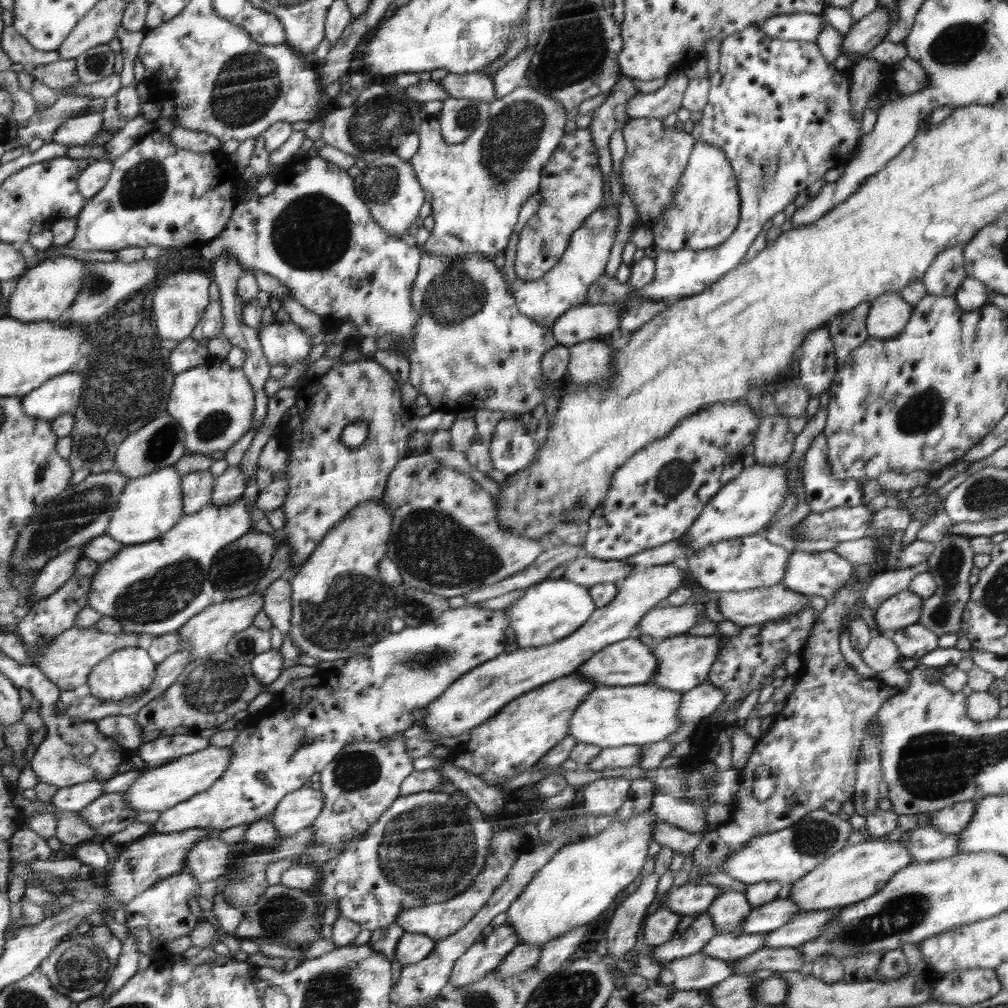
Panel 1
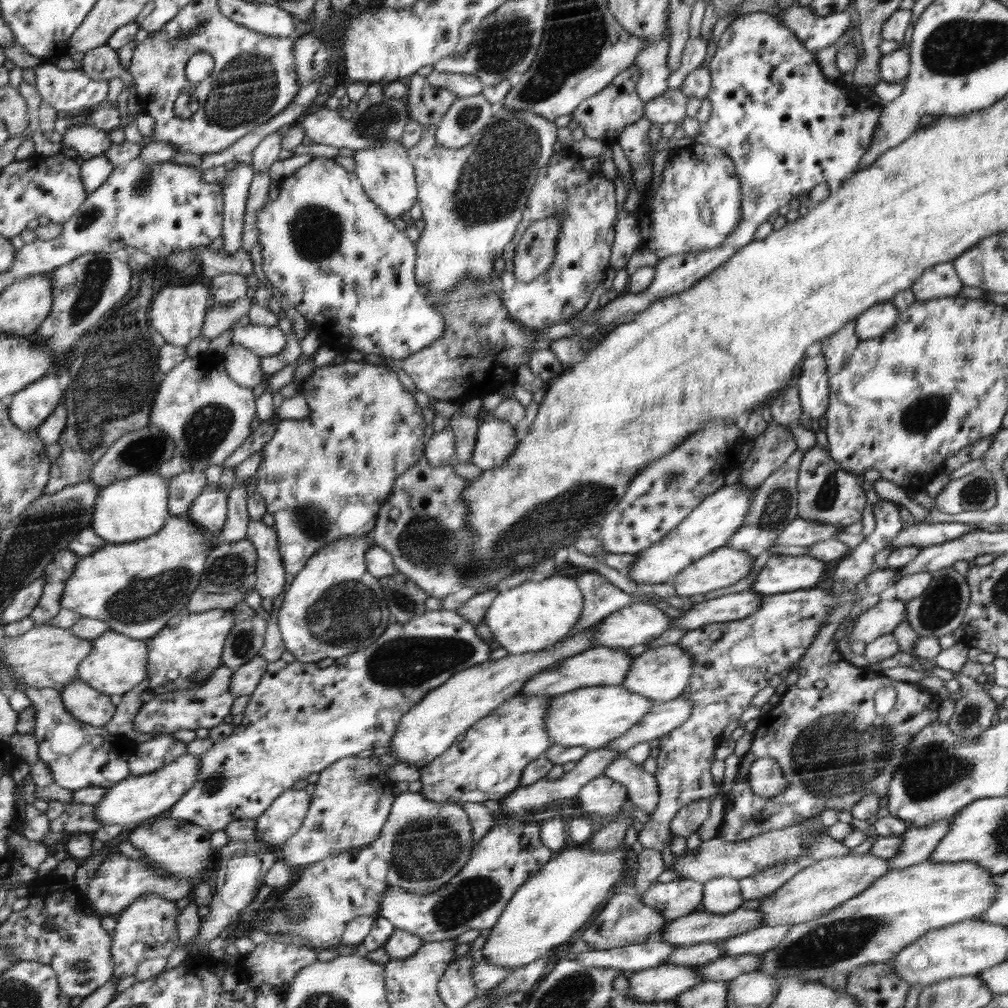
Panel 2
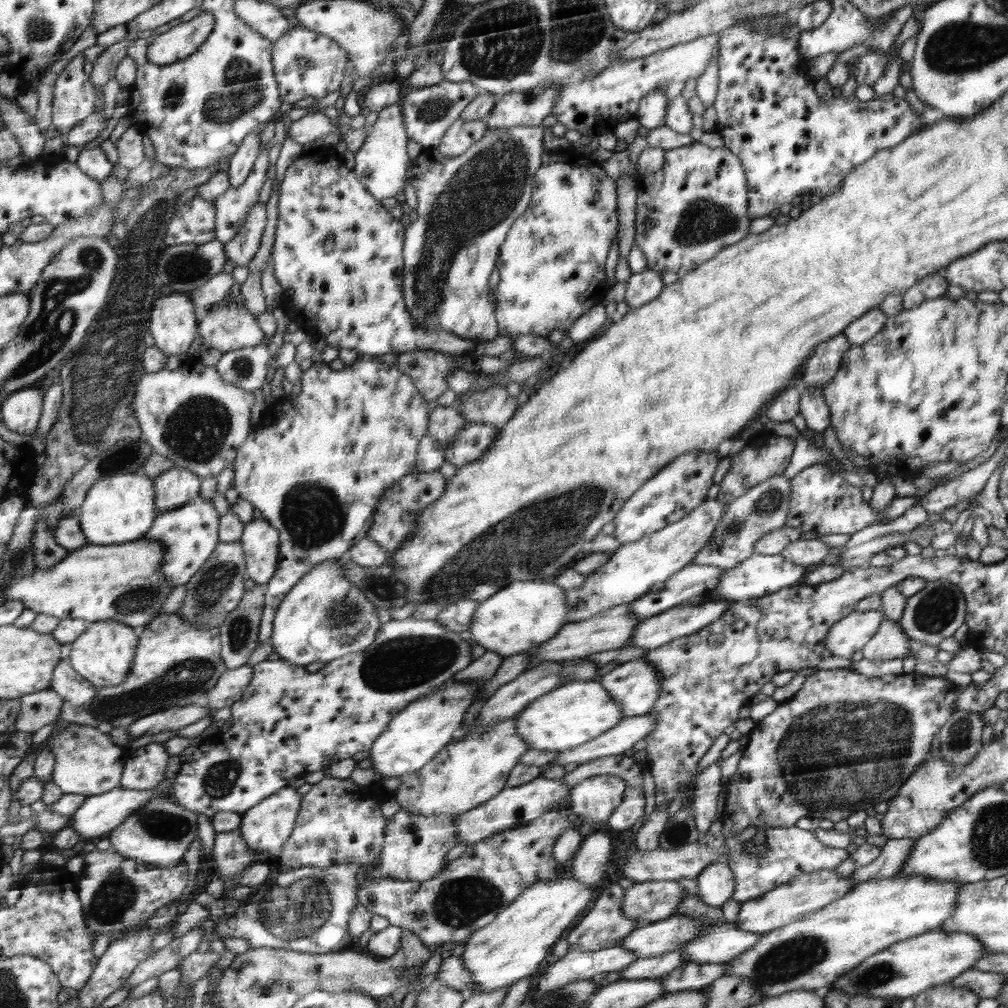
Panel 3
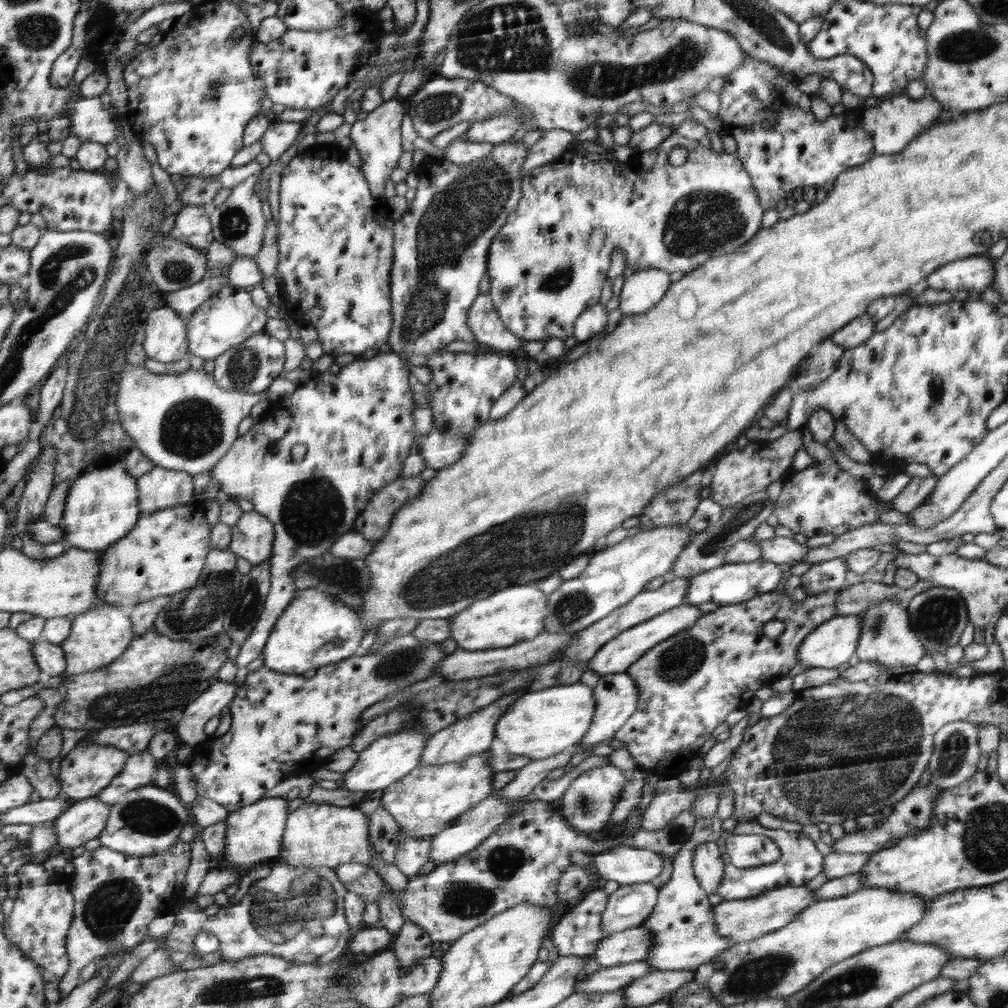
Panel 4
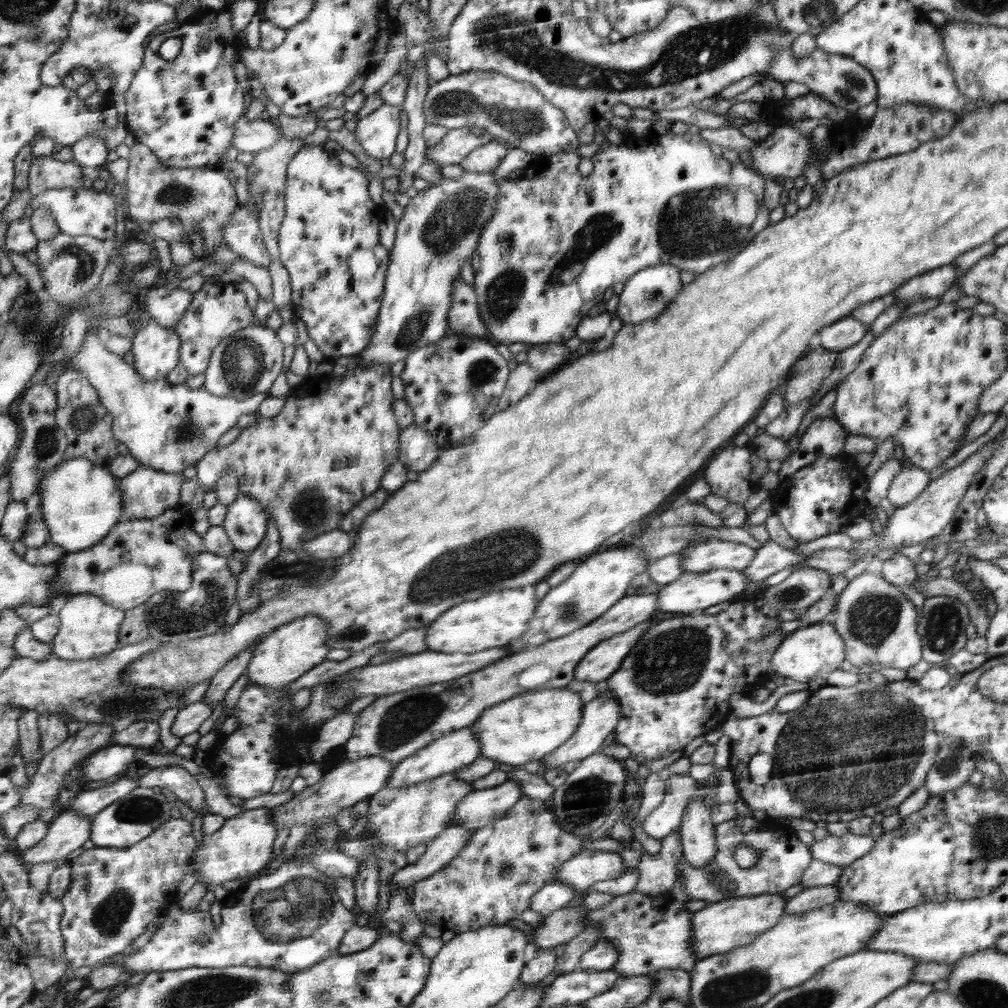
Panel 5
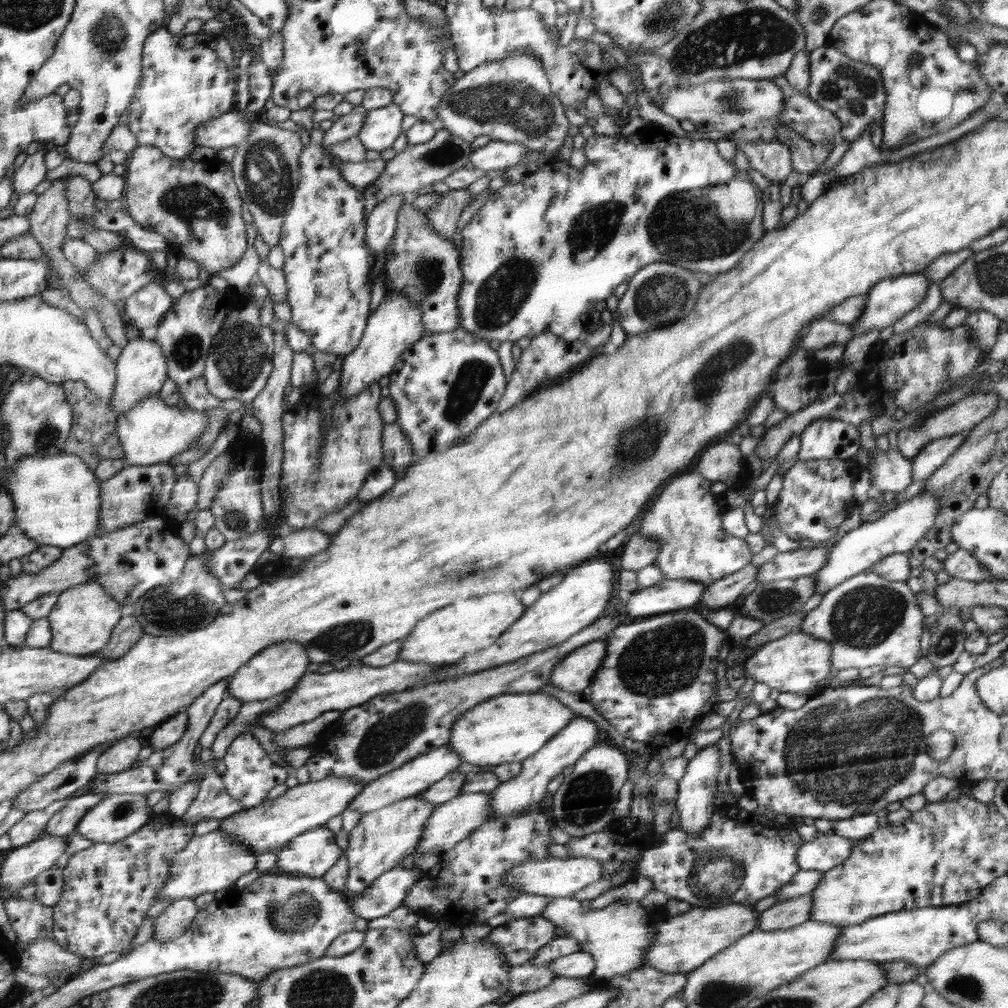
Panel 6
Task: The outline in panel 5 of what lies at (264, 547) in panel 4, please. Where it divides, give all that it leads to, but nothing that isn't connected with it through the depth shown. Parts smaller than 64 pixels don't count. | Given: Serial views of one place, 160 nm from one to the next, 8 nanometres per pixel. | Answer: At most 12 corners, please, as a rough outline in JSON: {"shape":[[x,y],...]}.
{"shape":[[241,494],[221,525],[235,550],[252,554],[266,534],[264,506]]}

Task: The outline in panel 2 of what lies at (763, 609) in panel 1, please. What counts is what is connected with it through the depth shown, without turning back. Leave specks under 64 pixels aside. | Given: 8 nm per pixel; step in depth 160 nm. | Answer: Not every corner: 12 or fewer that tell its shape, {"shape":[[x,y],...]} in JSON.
{"shape":[[750,588],[693,604],[671,628],[689,631],[749,617],[761,605]]}

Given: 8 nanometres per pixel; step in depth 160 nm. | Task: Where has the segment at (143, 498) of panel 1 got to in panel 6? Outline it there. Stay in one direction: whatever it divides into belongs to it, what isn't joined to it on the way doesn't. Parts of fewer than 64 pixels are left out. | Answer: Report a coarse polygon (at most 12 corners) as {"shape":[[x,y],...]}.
{"shape":[[74,454],[5,468],[13,524],[42,546],[99,528],[103,482]]}

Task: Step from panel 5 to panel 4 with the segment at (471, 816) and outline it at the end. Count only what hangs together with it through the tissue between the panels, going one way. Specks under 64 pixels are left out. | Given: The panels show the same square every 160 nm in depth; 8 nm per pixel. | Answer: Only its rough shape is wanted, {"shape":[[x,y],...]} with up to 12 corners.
{"shape":[[574,745],[555,756],[530,761],[497,791],[507,802],[527,798],[550,770],[594,745]]}

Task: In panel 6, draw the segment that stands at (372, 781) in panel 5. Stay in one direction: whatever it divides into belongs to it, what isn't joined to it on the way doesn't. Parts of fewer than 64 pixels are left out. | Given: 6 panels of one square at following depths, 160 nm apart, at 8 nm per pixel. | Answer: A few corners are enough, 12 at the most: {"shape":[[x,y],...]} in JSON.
{"shape":[[329,776],[221,819],[256,854],[342,814],[363,790]]}

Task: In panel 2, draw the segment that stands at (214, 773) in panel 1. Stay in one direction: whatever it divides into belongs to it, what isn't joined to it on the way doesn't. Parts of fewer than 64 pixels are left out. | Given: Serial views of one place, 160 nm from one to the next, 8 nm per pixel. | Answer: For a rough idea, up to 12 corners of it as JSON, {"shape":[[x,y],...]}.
{"shape":[[200,757],[107,788],[95,820],[133,826],[191,789]]}

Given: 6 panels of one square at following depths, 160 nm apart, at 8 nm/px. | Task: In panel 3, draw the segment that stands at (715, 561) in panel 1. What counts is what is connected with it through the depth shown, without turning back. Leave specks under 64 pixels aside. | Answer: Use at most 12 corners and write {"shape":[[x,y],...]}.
{"shape":[[687,565],[629,604],[640,620],[710,593],[728,569]]}

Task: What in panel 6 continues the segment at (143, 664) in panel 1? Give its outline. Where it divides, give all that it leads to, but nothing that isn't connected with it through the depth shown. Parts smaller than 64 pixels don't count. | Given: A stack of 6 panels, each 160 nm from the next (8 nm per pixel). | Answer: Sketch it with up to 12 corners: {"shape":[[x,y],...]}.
{"shape":[[100,583],[68,587],[47,616],[49,647],[106,648],[122,604]]}

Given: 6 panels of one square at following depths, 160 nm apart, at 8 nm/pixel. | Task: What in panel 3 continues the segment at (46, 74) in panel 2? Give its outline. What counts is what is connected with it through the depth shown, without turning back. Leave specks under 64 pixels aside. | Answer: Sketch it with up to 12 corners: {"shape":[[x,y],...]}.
{"shape":[[82,53],[54,83],[51,126],[61,134],[95,112],[100,90]]}

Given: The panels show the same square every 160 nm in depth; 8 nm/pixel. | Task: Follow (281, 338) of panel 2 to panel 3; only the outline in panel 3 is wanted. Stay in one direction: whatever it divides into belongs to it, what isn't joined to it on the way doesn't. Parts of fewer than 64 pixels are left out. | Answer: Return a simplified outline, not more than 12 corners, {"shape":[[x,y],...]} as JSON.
{"shape":[[240,295],[200,319],[204,349],[222,353],[275,344]]}

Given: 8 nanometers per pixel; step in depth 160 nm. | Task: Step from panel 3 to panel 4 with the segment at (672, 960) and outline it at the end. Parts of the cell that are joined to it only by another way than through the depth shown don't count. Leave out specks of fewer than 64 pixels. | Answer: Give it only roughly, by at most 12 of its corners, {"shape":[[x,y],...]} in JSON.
{"shape":[[644,960],[601,968],[581,992],[614,992],[654,971]]}

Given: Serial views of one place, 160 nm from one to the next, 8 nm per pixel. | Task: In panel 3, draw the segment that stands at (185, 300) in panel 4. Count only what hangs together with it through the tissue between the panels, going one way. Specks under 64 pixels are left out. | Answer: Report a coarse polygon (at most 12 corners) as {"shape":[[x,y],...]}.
{"shape":[[218,273],[189,292],[195,315],[229,296],[236,284]]}

